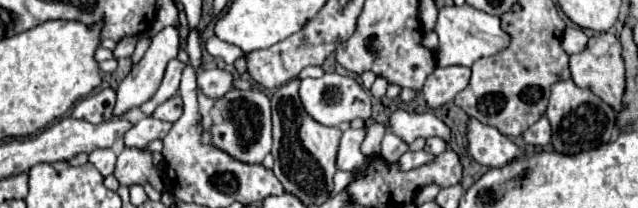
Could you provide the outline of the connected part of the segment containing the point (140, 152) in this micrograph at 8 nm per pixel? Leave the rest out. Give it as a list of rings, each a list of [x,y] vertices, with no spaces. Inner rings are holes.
[[[124,149],[118,155],[114,177],[120,181],[120,185],[152,185],[156,191],[164,191],[164,177],[156,169],[152,151],[148,149]]]

